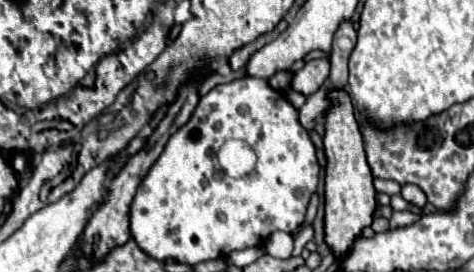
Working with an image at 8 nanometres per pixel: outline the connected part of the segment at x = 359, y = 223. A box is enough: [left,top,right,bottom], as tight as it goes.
[326,92,376,256]

